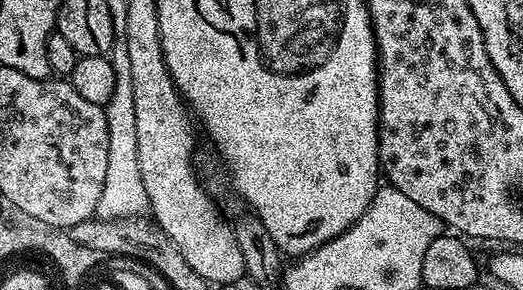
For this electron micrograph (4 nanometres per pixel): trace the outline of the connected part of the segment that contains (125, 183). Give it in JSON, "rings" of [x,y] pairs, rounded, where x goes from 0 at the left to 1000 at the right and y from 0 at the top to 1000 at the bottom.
{"rings":[[[237,134],[218,138],[208,214],[216,234],[216,310],[212,341],[197,366],[205,397],[205,621],[197,628],[197,672],[189,672],[184,745],[197,762],[231,762],[239,748],[262,755],[285,734],[285,690],[281,645],[273,645],[273,603],[266,593],[266,493],[258,469],[258,324],[250,303],[250,214]]]}

